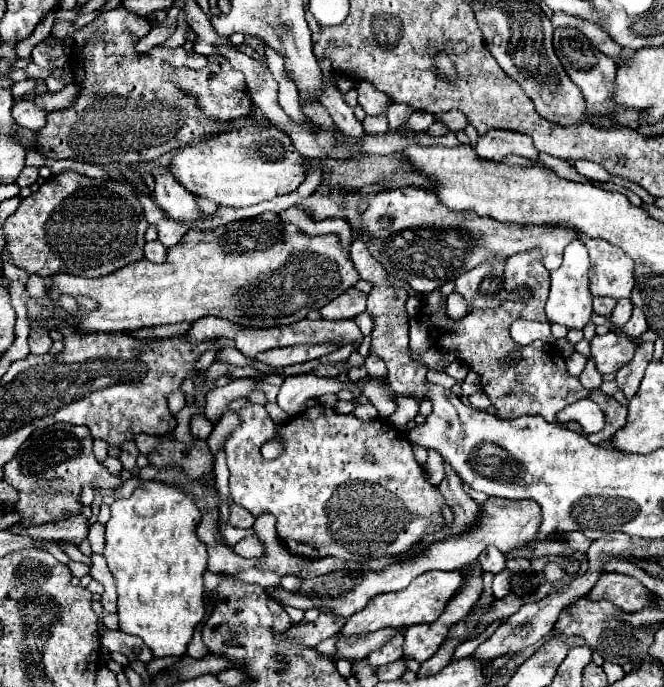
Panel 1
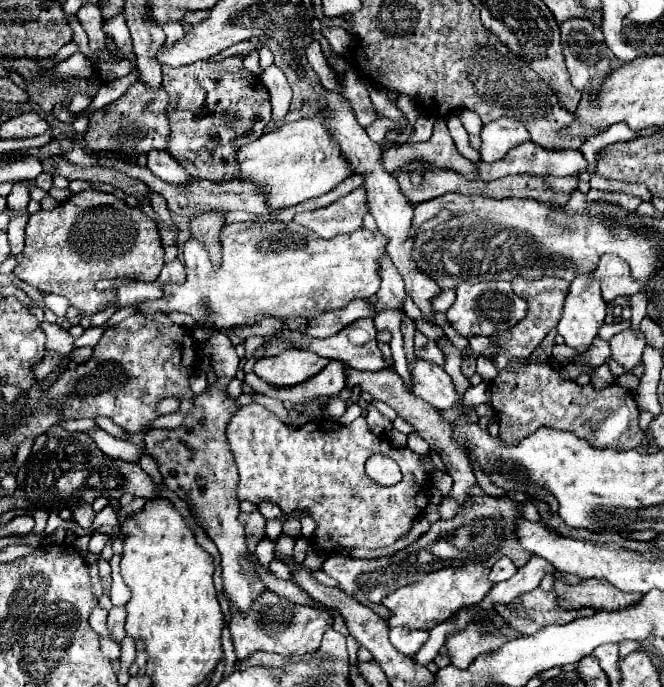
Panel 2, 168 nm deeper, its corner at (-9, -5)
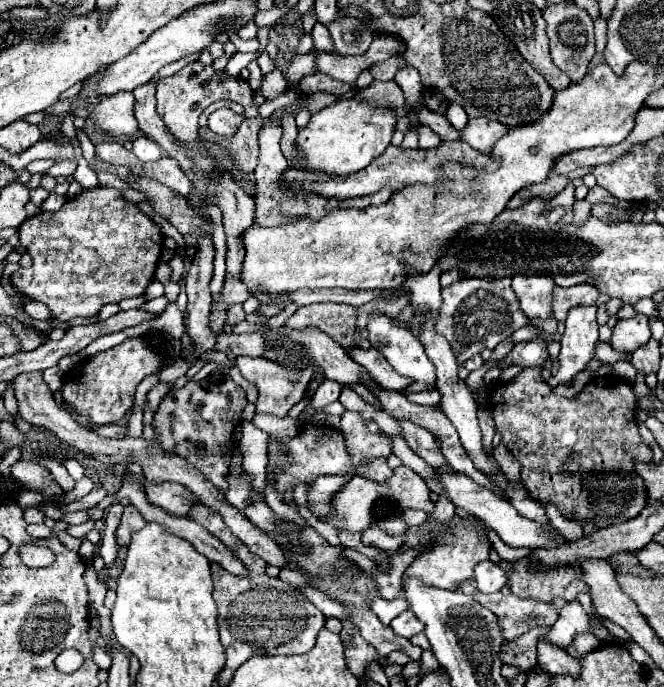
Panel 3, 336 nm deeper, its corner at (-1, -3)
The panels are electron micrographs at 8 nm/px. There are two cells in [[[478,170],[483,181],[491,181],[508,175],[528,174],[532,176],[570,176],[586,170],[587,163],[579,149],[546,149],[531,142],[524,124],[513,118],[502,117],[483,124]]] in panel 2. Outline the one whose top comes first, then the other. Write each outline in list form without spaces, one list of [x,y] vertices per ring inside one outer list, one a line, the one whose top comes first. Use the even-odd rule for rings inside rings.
[[[502,117],[483,124],[481,138],[482,143],[479,149],[481,161],[494,163],[503,160],[512,148],[525,144],[531,136],[523,123],[513,118]]]
[[[528,139],[525,144],[519,144],[512,151],[508,151],[503,160],[494,163],[478,161],[478,170],[483,181],[491,181],[497,178],[503,178],[508,175],[528,174],[532,176],[546,177],[551,176],[570,176],[578,175],[586,170],[587,163],[579,149],[546,149],[541,148],[538,144],[533,144]]]

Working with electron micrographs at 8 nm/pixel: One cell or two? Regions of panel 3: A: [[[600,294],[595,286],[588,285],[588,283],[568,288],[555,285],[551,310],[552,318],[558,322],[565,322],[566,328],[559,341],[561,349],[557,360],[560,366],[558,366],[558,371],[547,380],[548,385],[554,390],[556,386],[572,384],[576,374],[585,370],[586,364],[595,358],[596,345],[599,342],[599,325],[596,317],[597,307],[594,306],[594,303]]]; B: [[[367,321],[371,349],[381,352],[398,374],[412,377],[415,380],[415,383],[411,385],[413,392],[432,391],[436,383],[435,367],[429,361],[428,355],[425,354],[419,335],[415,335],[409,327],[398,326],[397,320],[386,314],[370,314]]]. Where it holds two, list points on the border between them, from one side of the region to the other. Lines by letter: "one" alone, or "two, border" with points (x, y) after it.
A: two, border (593, 305), (576, 305), (572, 307), (566, 313), (565, 321)
B: one

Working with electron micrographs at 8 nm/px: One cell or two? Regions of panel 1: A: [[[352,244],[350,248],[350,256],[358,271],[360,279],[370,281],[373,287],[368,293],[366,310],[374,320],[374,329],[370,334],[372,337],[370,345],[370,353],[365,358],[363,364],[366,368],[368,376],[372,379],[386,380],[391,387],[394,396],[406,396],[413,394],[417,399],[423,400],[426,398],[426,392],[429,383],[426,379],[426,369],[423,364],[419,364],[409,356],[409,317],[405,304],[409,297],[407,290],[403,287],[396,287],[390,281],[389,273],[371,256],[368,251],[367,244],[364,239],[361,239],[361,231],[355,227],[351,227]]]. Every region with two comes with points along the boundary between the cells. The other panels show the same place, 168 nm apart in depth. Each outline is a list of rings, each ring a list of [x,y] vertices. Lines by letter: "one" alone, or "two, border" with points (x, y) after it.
A: two, border (370, 353), (375, 354), (386, 366), (386, 380)

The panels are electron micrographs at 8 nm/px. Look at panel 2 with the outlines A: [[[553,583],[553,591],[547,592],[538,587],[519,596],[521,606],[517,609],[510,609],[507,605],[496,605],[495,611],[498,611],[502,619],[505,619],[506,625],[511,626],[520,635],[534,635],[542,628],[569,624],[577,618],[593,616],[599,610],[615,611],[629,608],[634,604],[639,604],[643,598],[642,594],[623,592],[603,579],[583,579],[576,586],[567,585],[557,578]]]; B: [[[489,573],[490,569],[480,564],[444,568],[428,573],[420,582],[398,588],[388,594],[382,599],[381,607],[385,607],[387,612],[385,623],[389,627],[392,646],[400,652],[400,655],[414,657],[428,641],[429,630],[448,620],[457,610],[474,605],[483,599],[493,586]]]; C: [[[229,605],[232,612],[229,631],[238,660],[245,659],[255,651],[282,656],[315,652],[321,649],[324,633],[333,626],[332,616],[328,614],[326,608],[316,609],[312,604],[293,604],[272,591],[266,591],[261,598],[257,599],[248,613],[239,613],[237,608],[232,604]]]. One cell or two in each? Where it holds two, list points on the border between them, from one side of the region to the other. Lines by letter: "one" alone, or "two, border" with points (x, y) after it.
A: two, border (553, 591), (557, 594), (558, 602), (562, 606), (573, 608), (588, 606), (597, 610)
B: two, border (389, 629), (402, 626), (412, 630), (426, 629), (428, 631)
C: one

